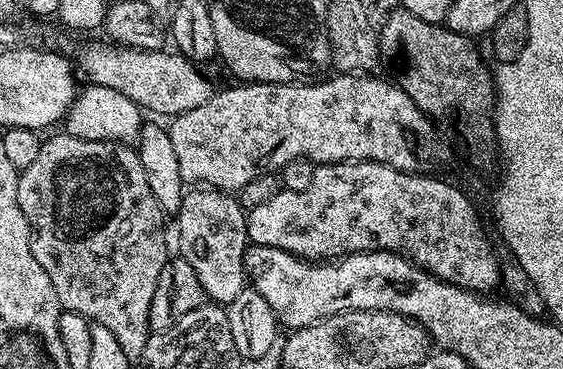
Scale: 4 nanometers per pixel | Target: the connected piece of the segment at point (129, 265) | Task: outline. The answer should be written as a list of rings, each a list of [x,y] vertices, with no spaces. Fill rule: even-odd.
[[[59,132],[59,137],[46,137],[40,155],[18,178],[20,211],[30,224],[30,250],[48,271],[54,281],[59,302],[79,310],[98,309],[97,320],[149,322],[152,295],[160,271],[168,264],[166,229],[162,226],[164,214],[156,203],[156,195],[148,187],[144,167],[137,152],[129,144],[117,141],[89,141],[76,139],[69,133]]]

